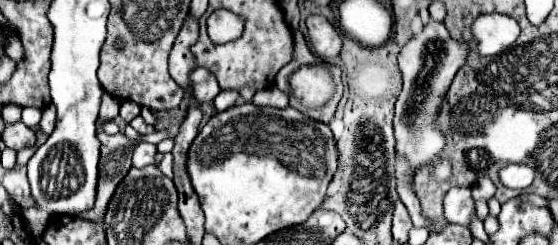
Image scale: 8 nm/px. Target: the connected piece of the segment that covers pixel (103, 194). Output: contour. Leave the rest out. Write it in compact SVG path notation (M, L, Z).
M98 133L98 141L102 143L102 155L100 155L100 175L98 175L98 189L96 189L96 203L86 213L80 213L78 217L102 223L108 203L118 187L118 183L126 177L128 169L132 167L132 147L136 145L130 141L124 133L118 135L106 135Z

